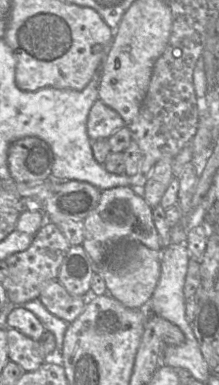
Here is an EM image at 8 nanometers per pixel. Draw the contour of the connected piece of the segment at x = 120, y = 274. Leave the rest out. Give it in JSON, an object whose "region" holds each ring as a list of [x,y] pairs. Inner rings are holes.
{"region":[[[143,244],[124,247],[122,253],[110,252],[106,266],[98,266],[95,272],[105,281],[109,295],[132,309],[146,308],[160,278],[160,254]]]}

